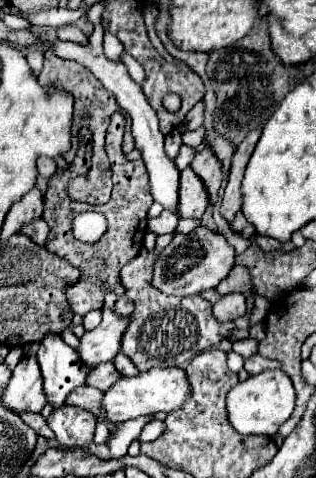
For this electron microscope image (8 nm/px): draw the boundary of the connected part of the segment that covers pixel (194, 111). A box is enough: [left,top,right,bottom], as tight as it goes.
[182,101,204,131]

